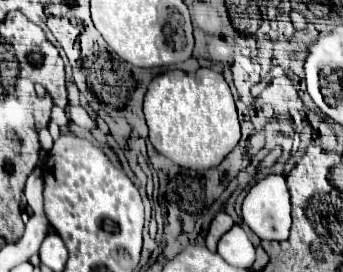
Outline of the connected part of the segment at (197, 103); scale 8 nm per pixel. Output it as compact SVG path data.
M198 69L190 75L184 71L156 75L144 95L144 117L154 149L186 169L202 171L220 165L240 141L234 97L222 73L214 69Z

